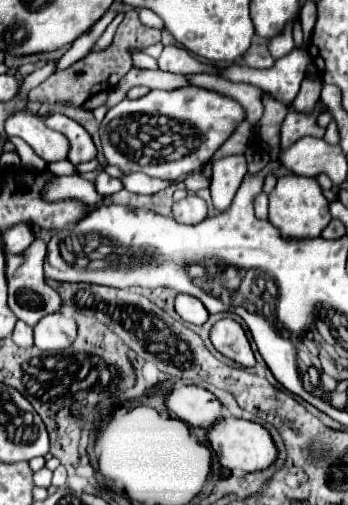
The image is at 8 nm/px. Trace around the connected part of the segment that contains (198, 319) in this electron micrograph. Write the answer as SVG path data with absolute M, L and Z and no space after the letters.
M183 293L175 297L175 311L183 321L193 323L193 325L203 325L209 317L207 309L201 305L199 299L191 295L183 295Z

